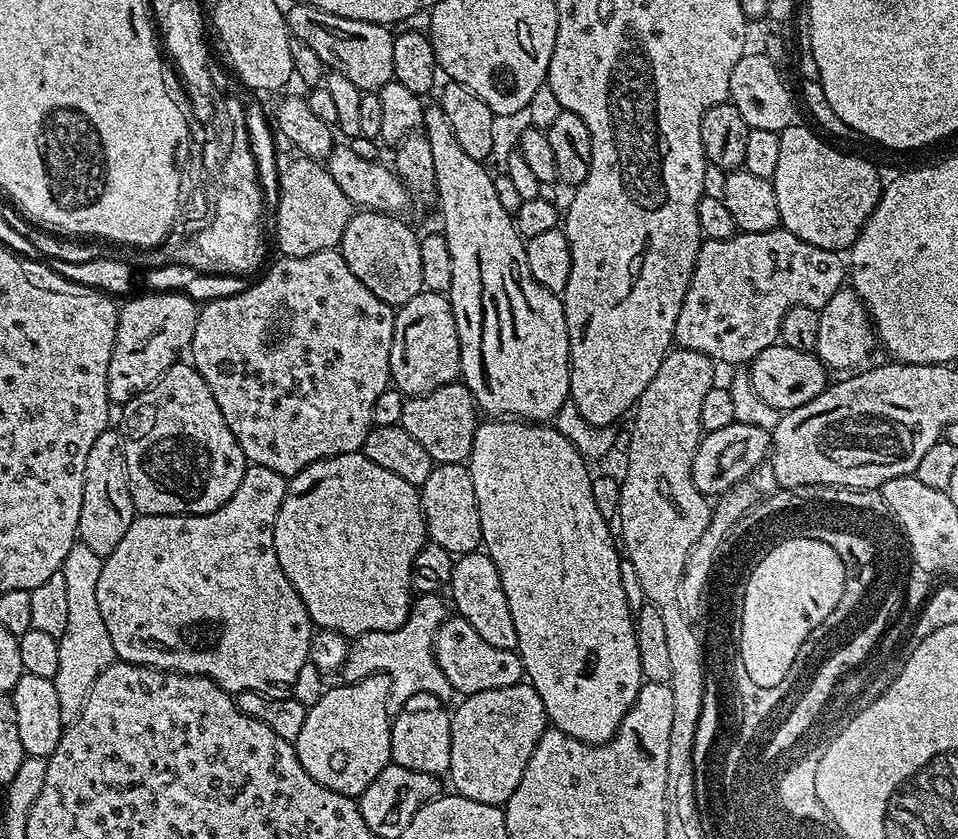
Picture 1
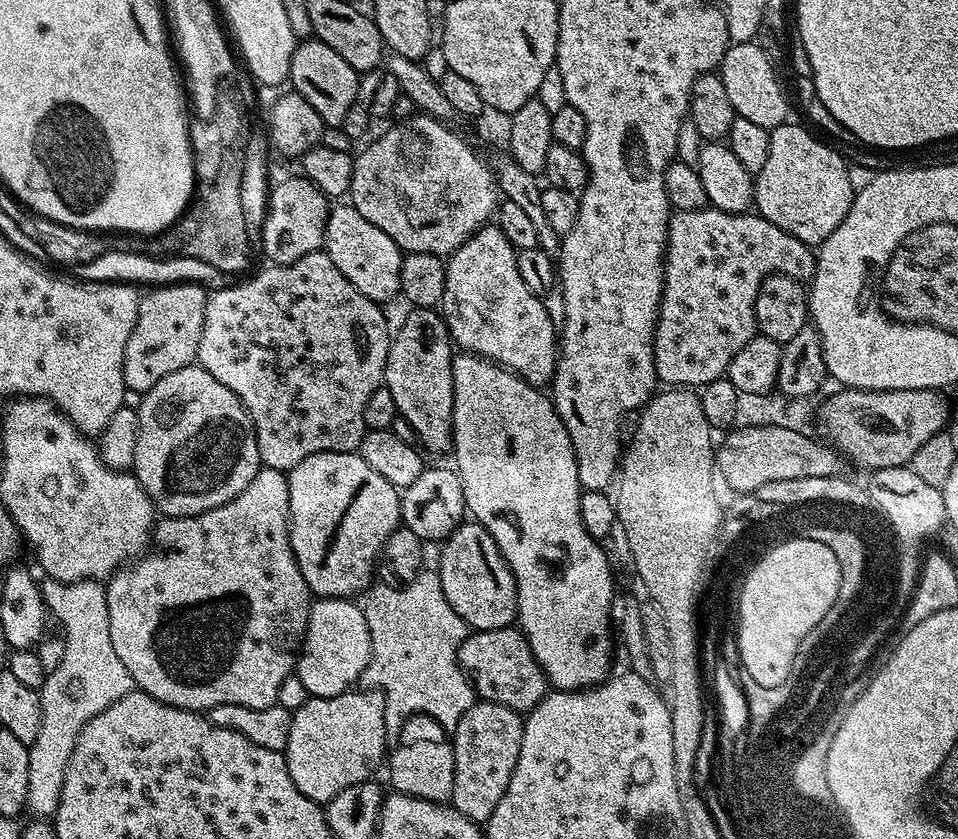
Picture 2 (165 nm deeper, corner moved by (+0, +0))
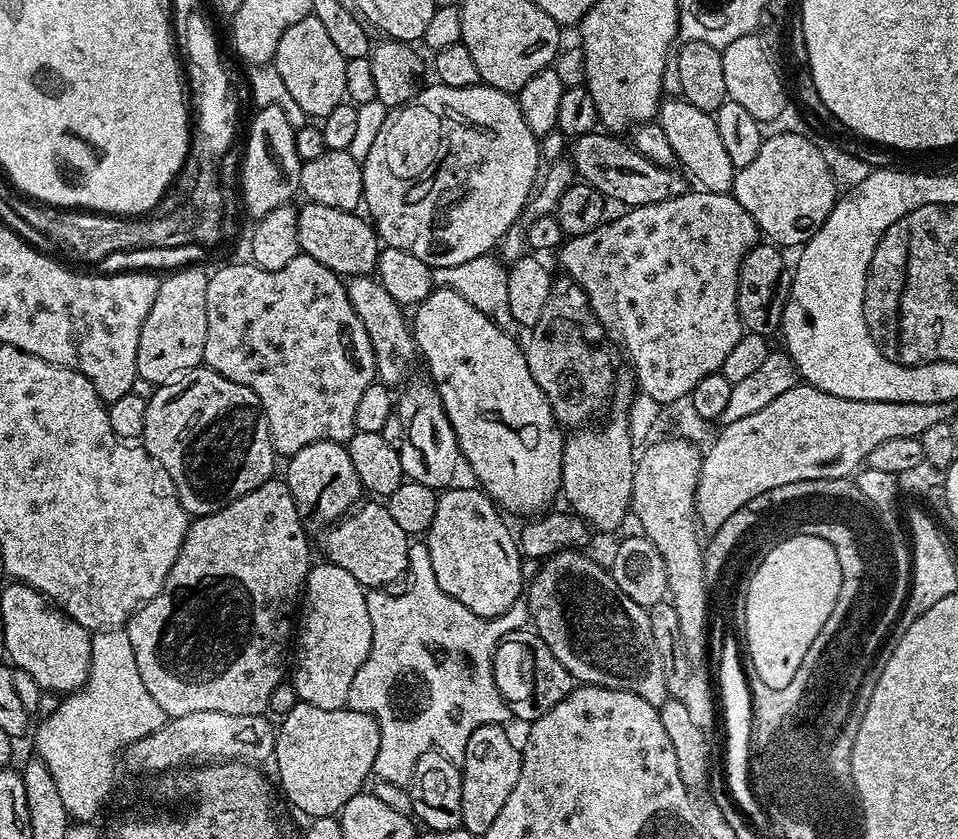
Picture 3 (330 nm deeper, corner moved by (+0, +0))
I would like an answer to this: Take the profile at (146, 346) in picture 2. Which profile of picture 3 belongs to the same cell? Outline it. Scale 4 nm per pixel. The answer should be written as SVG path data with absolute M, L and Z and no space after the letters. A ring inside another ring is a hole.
M189 266L187 268L177 268L169 271L167 275L161 279L160 289L158 290L158 298L154 298L154 306L150 306L150 314L146 314L146 322L142 322L142 334L138 334L138 366L136 367L137 377L154 385L169 384L174 382L185 372L191 368L201 367L204 359L204 347L206 346L206 286L208 285L209 273L203 272L203 267Z

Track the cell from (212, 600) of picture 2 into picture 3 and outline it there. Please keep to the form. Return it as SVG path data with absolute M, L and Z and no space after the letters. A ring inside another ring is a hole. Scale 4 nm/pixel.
M279 478L268 480L262 486L250 490L250 494L242 494L242 498L222 506L222 510L195 517L189 523L188 533L182 542L182 550L162 590L153 600L137 608L129 616L126 625L130 646L134 646L134 662L138 662L138 674L142 674L142 682L146 685L146 690L150 690L154 702L162 706L165 717L198 714L198 710L219 710L222 714L258 714L259 716L268 712L270 694L274 694L274 686L285 683L286 680L286 665L290 660L290 641L294 636L294 617L302 600L304 583L308 580L308 569L314 564L312 552L308 549L308 536L304 533L304 524L305 521L298 514L298 506L294 506L294 494L290 494L287 483Z

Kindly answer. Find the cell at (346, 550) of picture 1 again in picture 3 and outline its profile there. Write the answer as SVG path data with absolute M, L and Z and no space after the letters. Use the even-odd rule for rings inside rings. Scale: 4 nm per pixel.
M323 440L310 446L302 446L302 450L291 456L287 464L286 483L290 494L294 494L294 506L298 506L298 514L302 518L309 521L312 519L314 523L324 524L323 526L331 526L341 516L347 516L357 507L361 499L359 496L362 496L360 479L344 444Z

